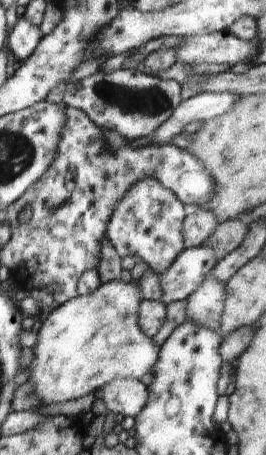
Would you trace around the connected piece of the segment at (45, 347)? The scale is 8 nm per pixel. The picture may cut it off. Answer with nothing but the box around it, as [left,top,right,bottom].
[28,280,158,406]

